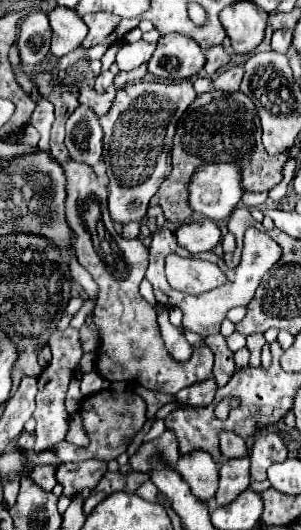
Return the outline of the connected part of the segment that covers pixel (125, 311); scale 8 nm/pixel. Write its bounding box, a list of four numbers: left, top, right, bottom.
[33,73,213,395]

